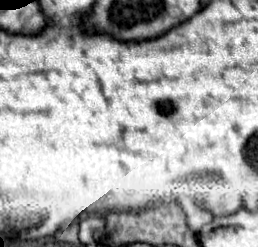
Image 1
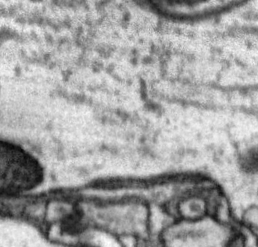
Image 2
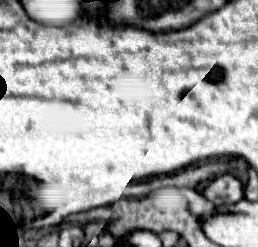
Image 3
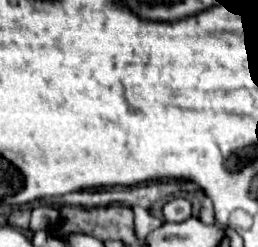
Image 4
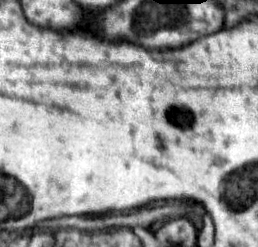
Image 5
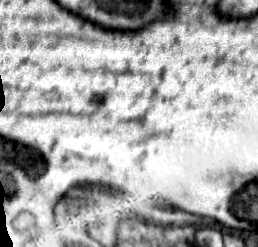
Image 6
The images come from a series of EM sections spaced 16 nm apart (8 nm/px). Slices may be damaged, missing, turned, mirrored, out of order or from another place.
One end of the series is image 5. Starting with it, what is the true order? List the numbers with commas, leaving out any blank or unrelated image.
5, 3, 1, 6, 4, 2

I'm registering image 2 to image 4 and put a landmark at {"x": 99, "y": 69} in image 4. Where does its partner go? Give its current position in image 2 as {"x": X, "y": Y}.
{"x": 118, "y": 64}

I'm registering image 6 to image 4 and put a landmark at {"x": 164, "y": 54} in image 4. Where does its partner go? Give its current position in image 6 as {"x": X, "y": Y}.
{"x": 112, "y": 62}

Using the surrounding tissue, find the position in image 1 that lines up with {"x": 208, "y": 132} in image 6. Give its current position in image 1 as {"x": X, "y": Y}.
{"x": 57, "y": 144}

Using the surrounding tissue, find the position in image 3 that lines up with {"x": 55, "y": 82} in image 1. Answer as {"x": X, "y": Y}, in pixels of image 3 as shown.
{"x": 83, "y": 70}

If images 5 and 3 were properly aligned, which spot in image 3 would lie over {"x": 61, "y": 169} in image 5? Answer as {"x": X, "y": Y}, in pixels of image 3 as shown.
{"x": 81, "y": 163}

